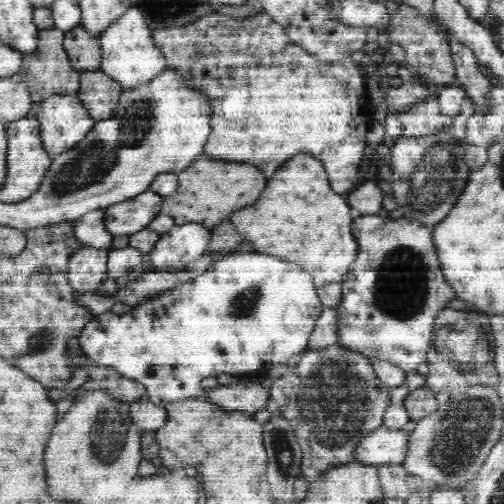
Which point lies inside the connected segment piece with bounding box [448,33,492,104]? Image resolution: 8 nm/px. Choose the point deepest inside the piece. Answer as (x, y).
(476, 85)

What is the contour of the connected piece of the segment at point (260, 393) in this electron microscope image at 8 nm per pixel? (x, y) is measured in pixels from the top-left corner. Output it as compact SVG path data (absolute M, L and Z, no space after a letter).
M260 381L242 382L236 386L219 384L208 394L207 400L214 400L214 404L222 404L222 408L226 408L228 412L238 410L254 416L258 411L268 408L270 392L269 388L262 387Z

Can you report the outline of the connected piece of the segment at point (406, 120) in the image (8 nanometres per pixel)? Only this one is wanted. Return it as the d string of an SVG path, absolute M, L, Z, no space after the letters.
M436 97L412 105L397 114L396 118L400 120L406 138L438 134L448 131L453 124L453 116L441 111Z

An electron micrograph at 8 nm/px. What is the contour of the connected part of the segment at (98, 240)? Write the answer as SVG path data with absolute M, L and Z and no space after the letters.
M104 208L92 210L73 222L73 235L86 247L111 250L112 236L104 224Z

